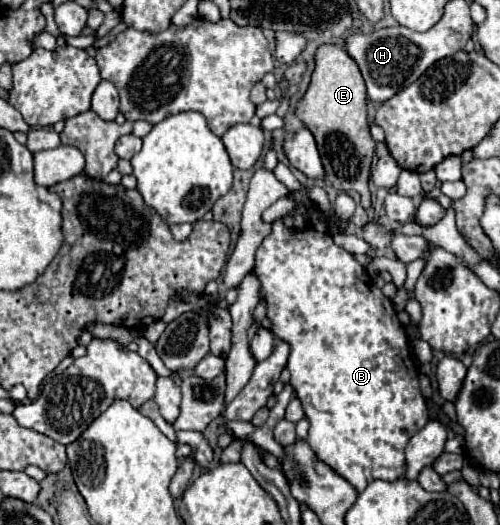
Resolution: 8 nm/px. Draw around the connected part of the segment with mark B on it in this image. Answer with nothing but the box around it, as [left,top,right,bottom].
[254,193,428,493]

